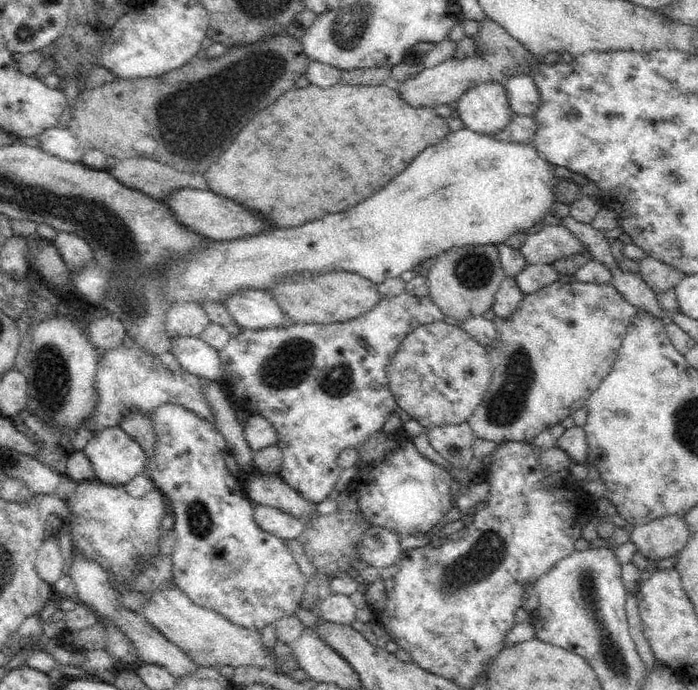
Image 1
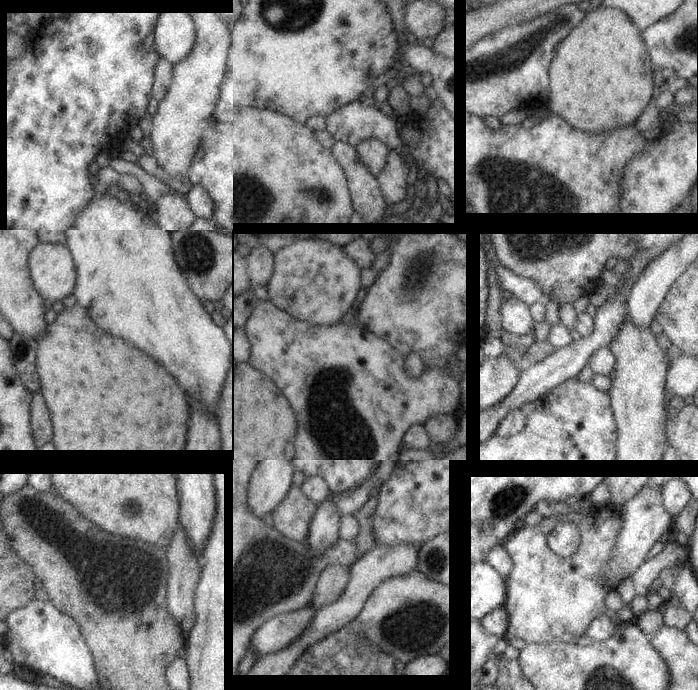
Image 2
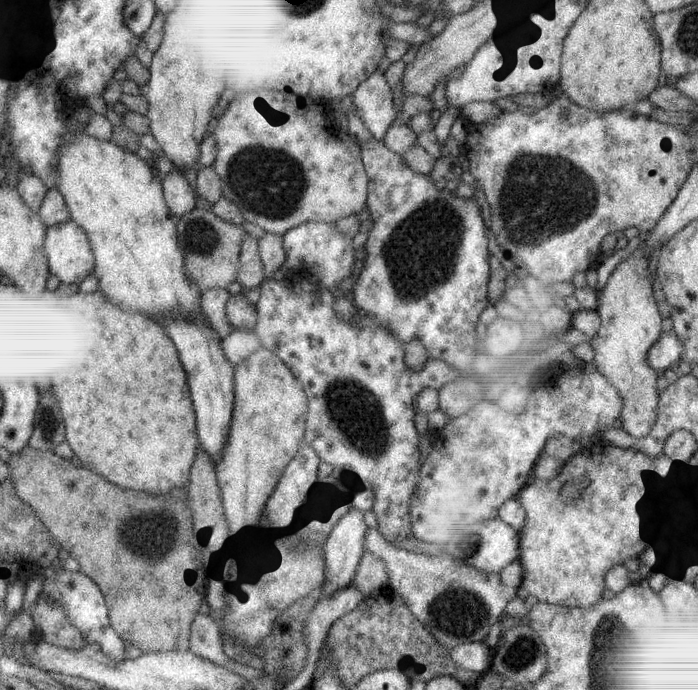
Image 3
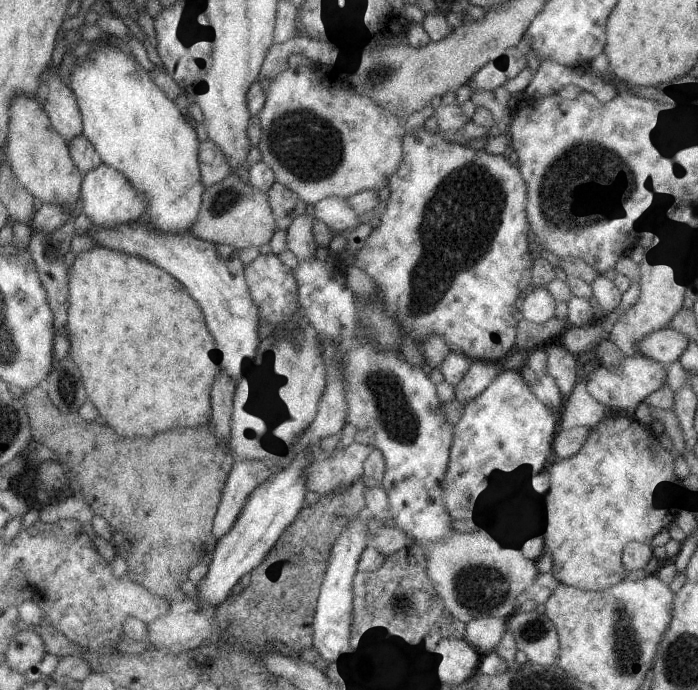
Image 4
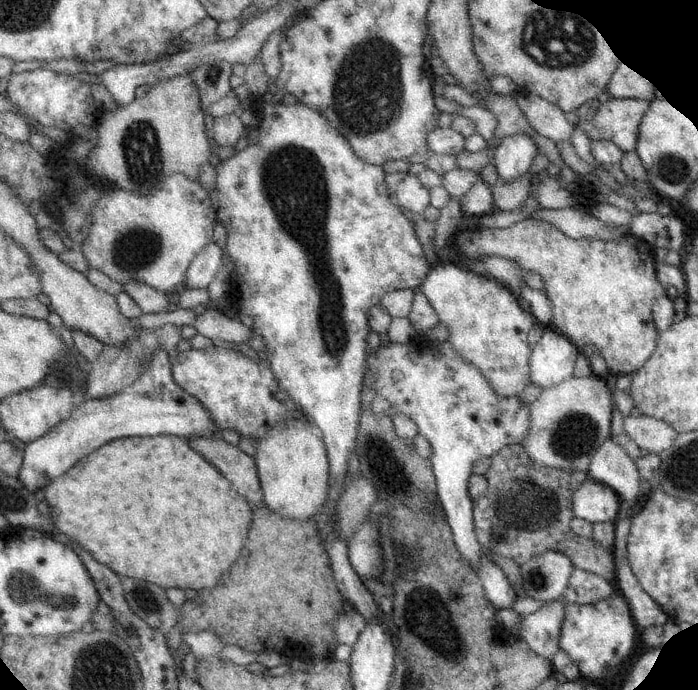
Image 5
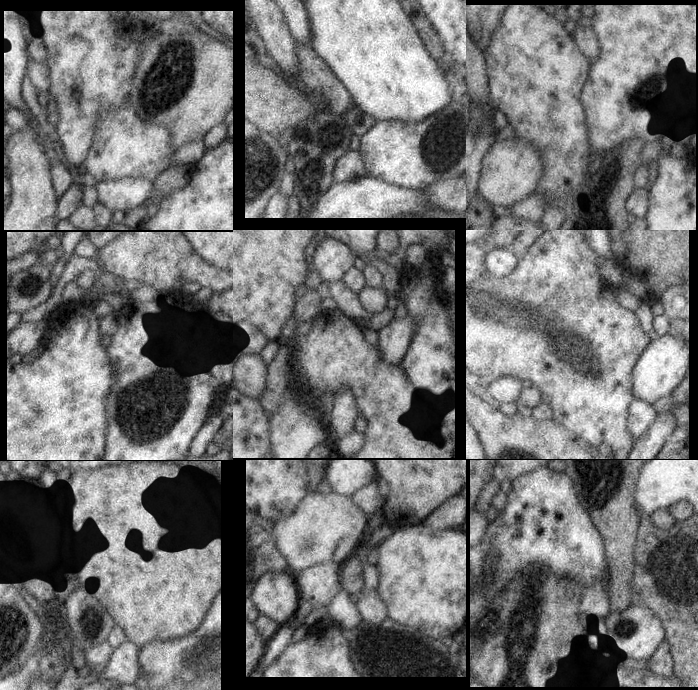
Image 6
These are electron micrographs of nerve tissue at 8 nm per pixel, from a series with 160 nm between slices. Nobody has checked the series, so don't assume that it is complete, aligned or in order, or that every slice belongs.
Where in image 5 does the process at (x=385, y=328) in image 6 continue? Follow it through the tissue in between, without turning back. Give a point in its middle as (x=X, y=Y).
(x=515, y=155)

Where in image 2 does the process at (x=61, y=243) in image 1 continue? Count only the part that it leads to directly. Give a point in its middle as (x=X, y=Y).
(x=278, y=633)

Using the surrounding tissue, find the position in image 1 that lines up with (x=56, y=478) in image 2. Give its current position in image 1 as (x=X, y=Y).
(x=309, y=92)

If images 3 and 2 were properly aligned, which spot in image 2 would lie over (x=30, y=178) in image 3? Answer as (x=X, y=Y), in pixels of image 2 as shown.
(x=31, y=213)

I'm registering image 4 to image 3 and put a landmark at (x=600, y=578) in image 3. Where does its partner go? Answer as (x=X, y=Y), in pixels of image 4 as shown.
(x=611, y=561)

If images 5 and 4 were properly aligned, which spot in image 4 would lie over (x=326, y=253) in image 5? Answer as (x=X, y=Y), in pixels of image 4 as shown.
(x=442, y=281)

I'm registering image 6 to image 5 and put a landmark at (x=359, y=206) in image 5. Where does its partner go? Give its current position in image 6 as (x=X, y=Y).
(x=279, y=243)

